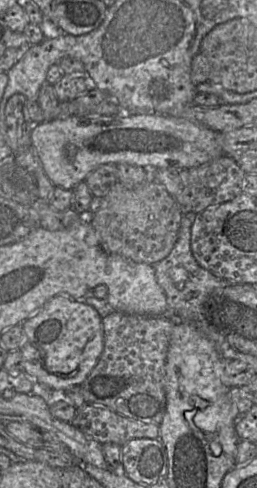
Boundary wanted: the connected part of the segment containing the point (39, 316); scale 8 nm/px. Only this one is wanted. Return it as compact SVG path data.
M56 295L21 325L24 330L24 342L20 348L23 371L36 383L50 389L64 391L83 383L102 354L102 317L84 300Z

